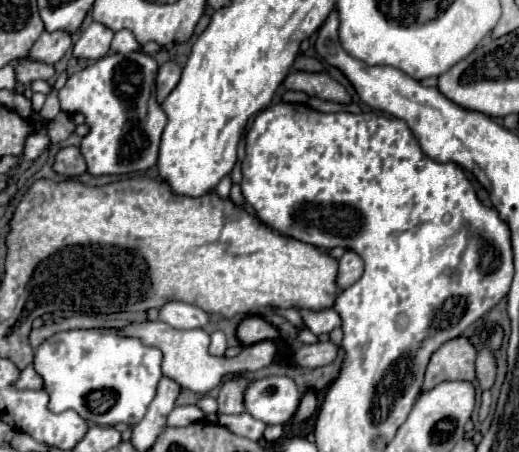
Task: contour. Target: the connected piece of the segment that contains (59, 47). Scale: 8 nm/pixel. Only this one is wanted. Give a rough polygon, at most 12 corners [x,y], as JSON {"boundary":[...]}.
{"boundary":[[44,32],[30,60],[56,64],[72,46],[70,32]]}

